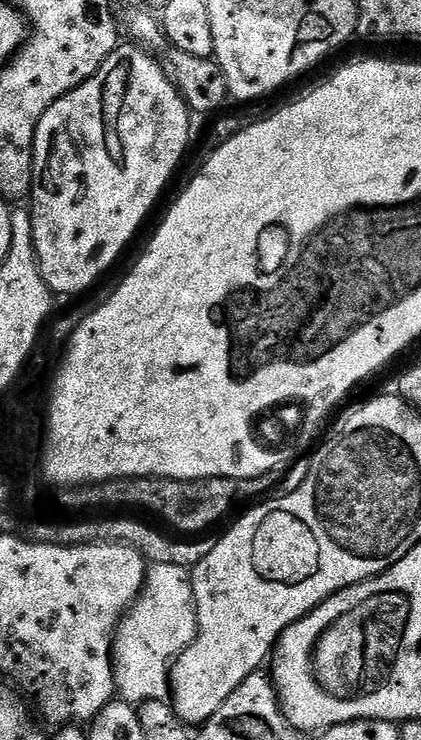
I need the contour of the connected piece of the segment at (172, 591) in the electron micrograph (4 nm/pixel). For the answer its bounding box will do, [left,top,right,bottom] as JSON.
[112,564,196,706]

